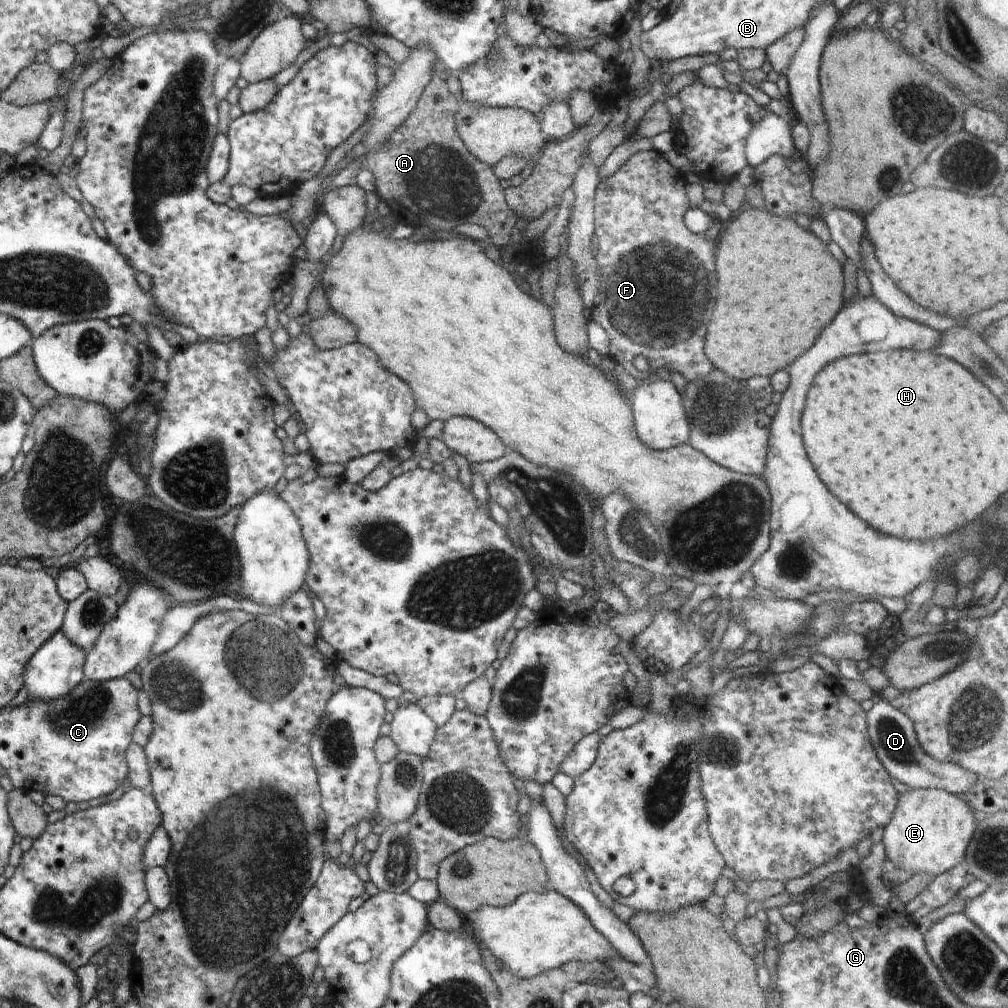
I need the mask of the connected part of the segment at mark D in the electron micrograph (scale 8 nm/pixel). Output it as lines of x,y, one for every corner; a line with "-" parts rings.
879,698
867,714
867,731
875,753
885,766
892,779
907,784
911,789
944,789
950,794
963,797
979,780
975,772
950,761
939,761
932,758
917,739
915,726
909,716
900,709
895,709
889,702

